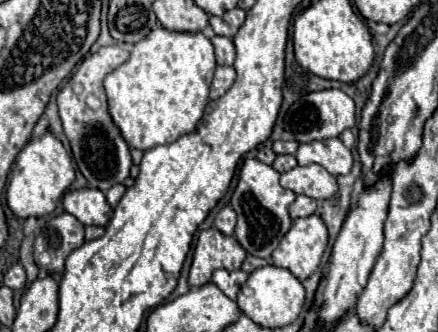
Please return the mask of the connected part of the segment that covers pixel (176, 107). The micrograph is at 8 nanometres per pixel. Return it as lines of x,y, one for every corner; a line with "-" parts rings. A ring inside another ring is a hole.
158,25
142,41
134,43
130,59
110,71
104,79
110,115
128,145
146,151
194,131
208,103
214,69
214,47
200,31
184,33

